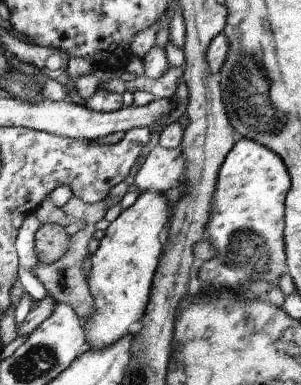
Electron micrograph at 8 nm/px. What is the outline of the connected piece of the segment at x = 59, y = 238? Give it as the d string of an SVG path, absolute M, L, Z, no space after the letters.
M44 223L35 231L33 243L33 250L38 262L49 264L59 260L65 254L70 237L58 224Z

